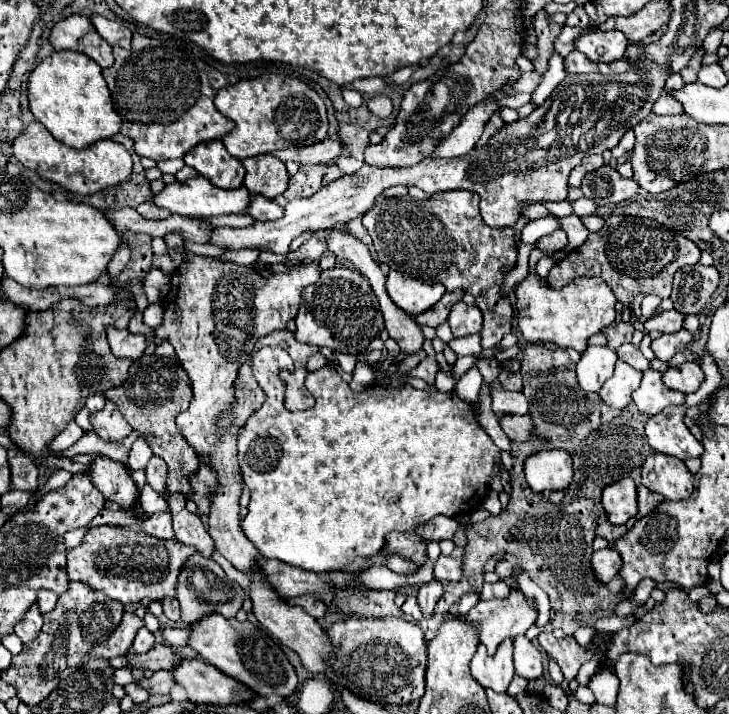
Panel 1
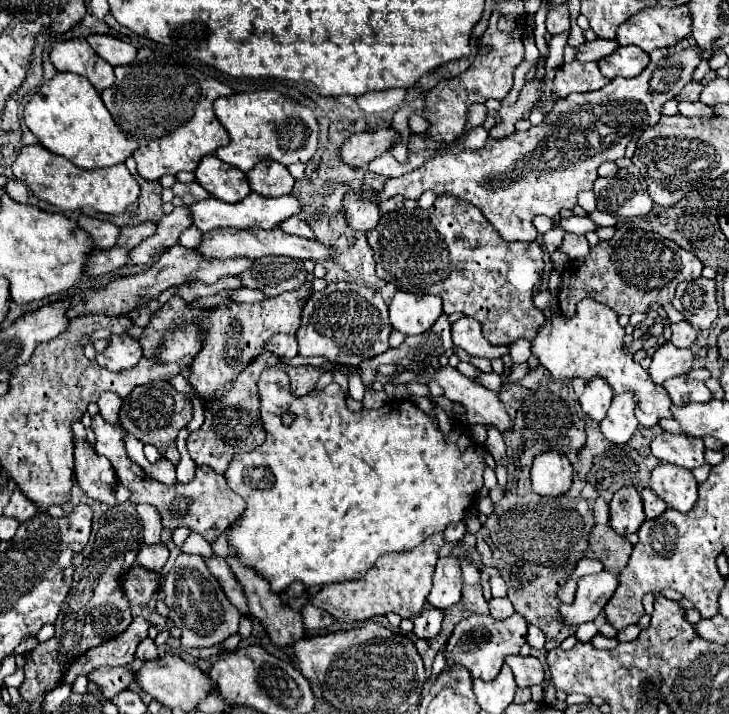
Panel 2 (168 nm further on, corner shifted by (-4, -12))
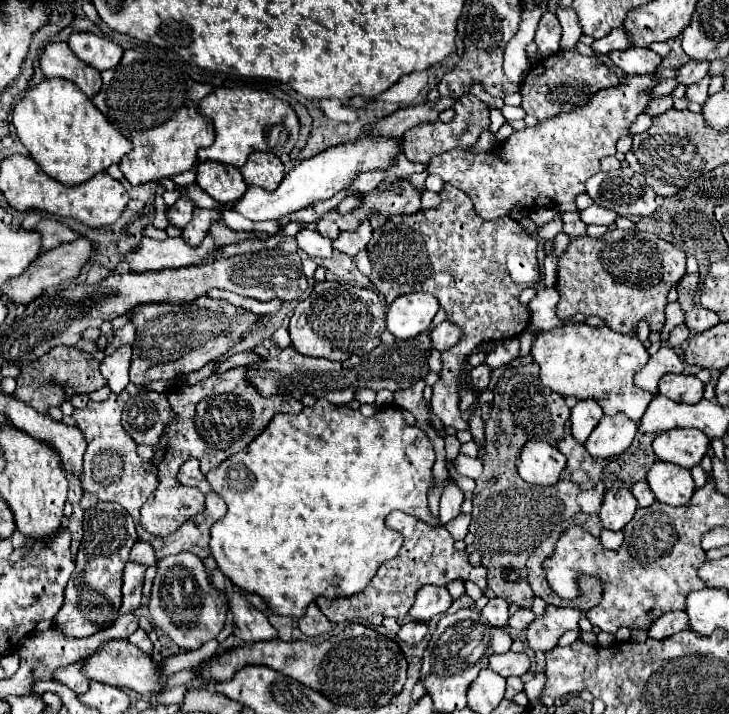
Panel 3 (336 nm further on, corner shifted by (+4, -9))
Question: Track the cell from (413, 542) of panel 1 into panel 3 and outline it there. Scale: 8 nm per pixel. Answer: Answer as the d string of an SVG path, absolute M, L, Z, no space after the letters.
M392 511L386 521L390 527L402 531L402 535L404 535L404 545L402 545L400 553L394 559L390 559L378 567L376 575L372 577L370 585L366 585L364 591L360 591L352 597L336 597L336 599L318 597L316 605L322 609L322 613L330 621L334 621L334 623L360 621L360 619L370 619L374 613L402 621L402 619L406 619L406 615L414 603L416 591L428 583L446 585L454 579L462 579L462 581L474 581L482 591L486 591L486 587L488 587L486 569L482 565L470 567L468 553L454 549L454 539L444 527L430 527L430 525L422 523L420 519L414 519L412 515L406 515L402 511Z

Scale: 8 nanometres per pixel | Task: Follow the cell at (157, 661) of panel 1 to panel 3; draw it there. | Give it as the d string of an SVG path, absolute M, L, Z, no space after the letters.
M74 663L74 665L68 665L68 667L60 667L56 673L54 673L54 679L68 685L74 693L82 695L86 693L86 689L90 689L90 679L82 673L82 665L80 663Z

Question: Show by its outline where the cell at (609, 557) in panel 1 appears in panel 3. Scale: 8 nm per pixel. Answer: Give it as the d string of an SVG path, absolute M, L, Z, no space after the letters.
M548 605L542 617L536 617L526 629L526 639L530 649L534 651L550 651L556 647L562 633L570 629L578 629L578 621L582 617L580 609L562 609Z

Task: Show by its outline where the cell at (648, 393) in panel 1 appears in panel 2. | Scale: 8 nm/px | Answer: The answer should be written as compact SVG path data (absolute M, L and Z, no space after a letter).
M582 300L574 318L564 318L560 314L552 320L546 320L544 328L540 328L532 342L532 354L552 374L554 380L582 378L584 382L590 382L594 376L598 376L610 384L614 394L632 392L636 400L636 418L648 428L670 416L672 402L666 396L666 390L650 382L648 372L632 360L632 352L628 352L624 344L624 334L626 332L618 324L618 316L610 312L610 308L598 304L596 300Z

